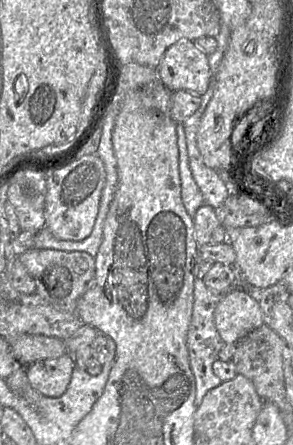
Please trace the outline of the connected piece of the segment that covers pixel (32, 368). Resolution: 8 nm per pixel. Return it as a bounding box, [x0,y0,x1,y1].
[25,352,74,398]

